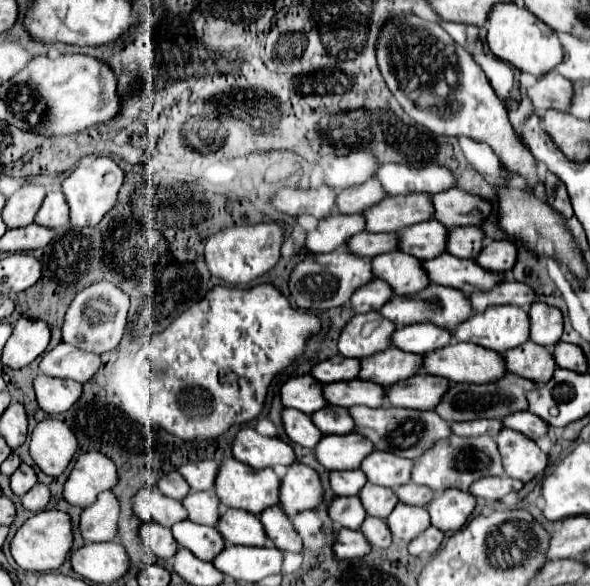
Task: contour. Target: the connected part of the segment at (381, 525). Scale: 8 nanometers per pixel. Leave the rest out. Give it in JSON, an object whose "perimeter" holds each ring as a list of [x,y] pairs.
{"perimeter":[[[366,517],[360,531],[366,535],[366,539],[374,547],[390,547],[390,543],[392,543],[392,533],[390,533],[390,527],[386,525],[386,519]]]}

